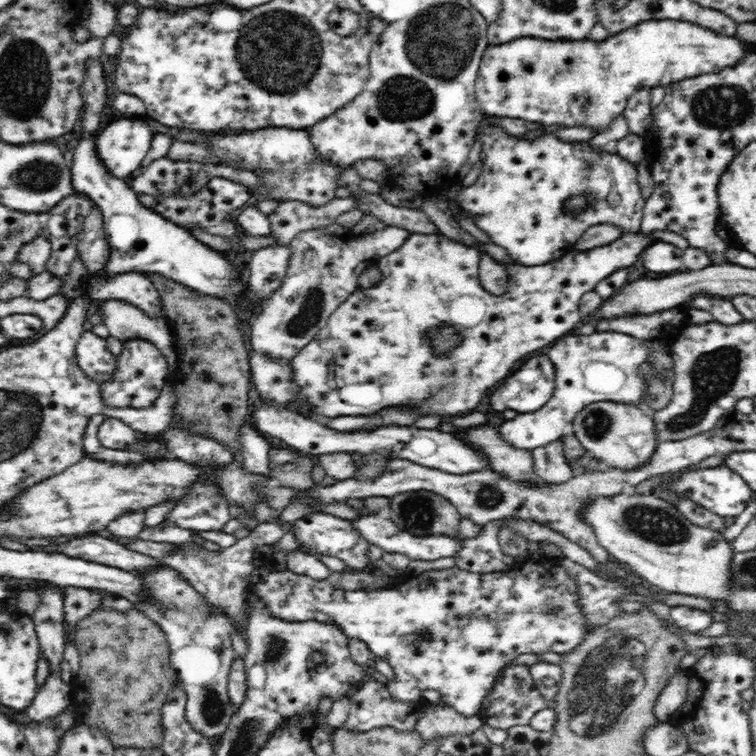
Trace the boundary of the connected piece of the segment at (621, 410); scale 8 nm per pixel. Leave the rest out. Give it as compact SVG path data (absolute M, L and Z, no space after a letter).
M619 401L588 404L574 417L569 429L575 433L585 450L590 451L604 467L626 472L649 465L659 443L651 414L640 406Z

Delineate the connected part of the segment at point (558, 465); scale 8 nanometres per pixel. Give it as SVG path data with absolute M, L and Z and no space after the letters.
M554 440L546 446L538 446L538 448L531 451L539 482L562 484L576 475L571 470L571 466L565 461L562 440Z

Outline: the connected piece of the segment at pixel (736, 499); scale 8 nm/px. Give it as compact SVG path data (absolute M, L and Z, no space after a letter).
M723 465L686 472L677 480L661 482L656 489L672 489L722 517L737 517L748 506L753 492L746 481Z

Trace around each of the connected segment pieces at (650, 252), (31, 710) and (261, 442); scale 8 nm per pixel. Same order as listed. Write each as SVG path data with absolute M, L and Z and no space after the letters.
M656 242L650 248L644 250L642 254L642 264L650 272L674 272L682 268L682 252L678 246L668 244L668 242Z
M52 672L44 684L39 687L32 704L25 708L32 721L42 722L57 717L72 702L72 687L60 678L60 673Z
M249 423L241 426L241 455L244 458L243 470L252 475L261 475L271 480L271 469L269 462L270 443L266 441L265 435Z

